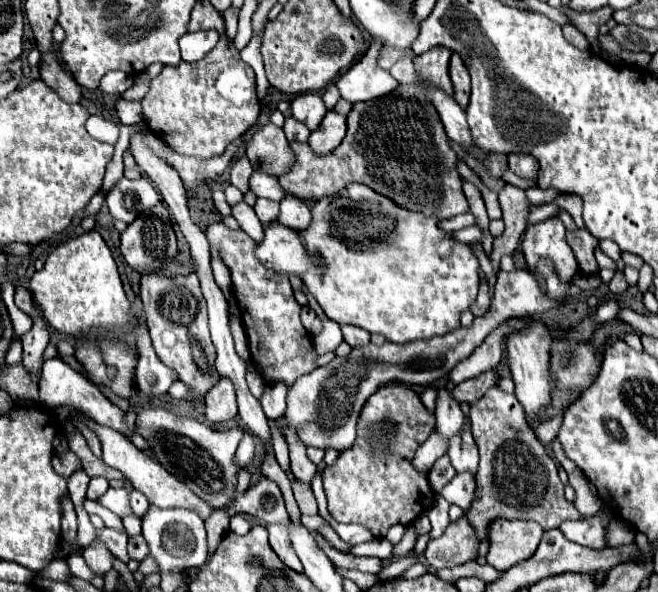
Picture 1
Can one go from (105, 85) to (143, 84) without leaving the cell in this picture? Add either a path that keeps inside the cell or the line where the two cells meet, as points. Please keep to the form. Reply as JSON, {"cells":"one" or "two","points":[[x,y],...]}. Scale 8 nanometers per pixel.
{"cells":"two","points":[[121,96],[124,92],[126,92],[126,90],[128,90],[128,88],[132,87],[132,84],[134,84],[135,82],[135,76]]}

